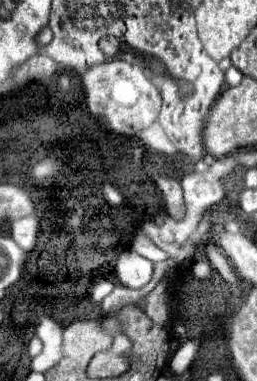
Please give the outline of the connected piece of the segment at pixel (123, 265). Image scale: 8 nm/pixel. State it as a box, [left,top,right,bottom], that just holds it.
[115,250,153,290]

